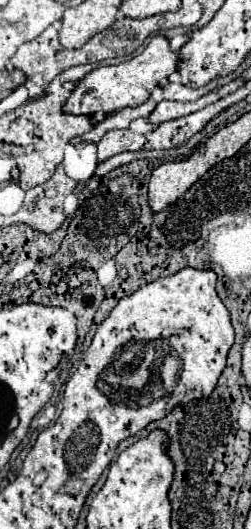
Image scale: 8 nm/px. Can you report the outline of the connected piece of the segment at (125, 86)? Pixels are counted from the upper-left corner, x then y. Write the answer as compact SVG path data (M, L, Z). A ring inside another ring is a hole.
M154 35L146 49L140 55L132 57L130 61L98 67L92 73L88 73L72 91L70 99L64 105L64 113L72 115L94 115L96 111L114 113L124 107L142 105L162 79L168 79L172 73L178 71L178 61L180 57L176 51L170 49L170 41L164 35Z

